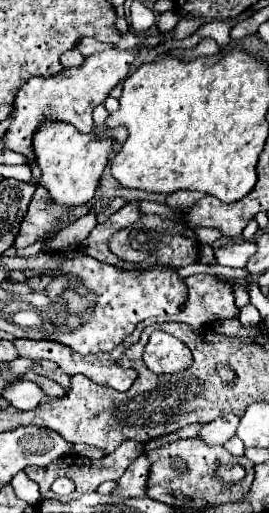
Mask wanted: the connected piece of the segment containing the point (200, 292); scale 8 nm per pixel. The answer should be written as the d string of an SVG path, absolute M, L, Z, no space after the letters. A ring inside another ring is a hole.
M191 275L185 281L189 287L189 299L173 321L187 323L197 329L211 323L213 315L223 321L235 318L240 312L235 306L231 285L221 278L215 275Z

